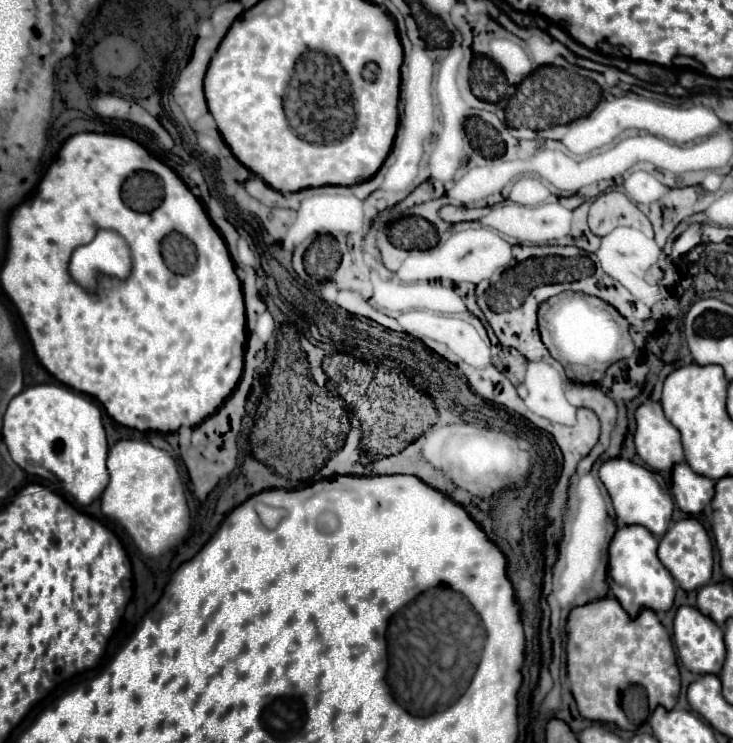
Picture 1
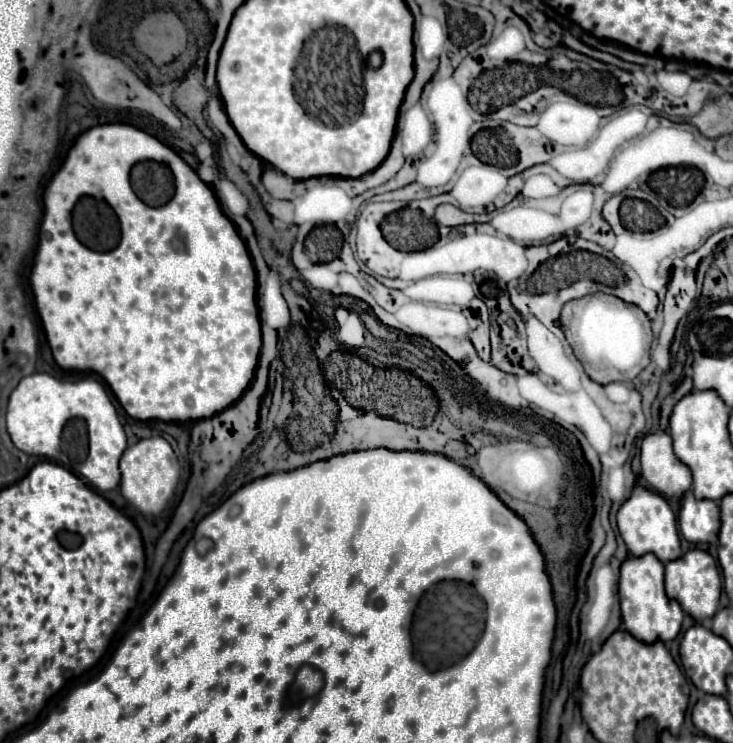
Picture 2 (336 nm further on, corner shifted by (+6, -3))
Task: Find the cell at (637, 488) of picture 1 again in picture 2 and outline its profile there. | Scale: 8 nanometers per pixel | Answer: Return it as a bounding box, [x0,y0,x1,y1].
[617,486,681,564]

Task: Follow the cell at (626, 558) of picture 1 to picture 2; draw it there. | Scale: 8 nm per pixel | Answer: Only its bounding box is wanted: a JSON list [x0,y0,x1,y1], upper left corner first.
[619,554,683,642]

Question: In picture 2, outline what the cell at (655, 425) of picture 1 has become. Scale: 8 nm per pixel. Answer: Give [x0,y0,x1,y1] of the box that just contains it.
[641,430,691,500]

